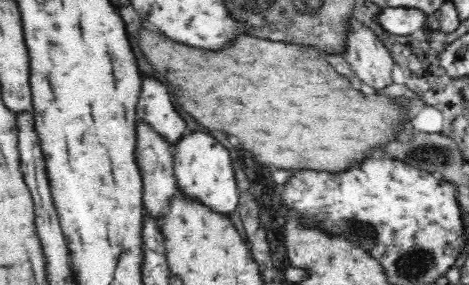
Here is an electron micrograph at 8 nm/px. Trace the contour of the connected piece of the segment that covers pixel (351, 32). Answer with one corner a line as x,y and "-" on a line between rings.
349,22
349,27
345,32
347,32
347,45
345,45
343,56
350,64
355,77
359,78
362,83
371,85
376,90
389,87
391,83
398,80
397,69
392,55
371,28
364,25
362,28
355,30
354,28
352,29

